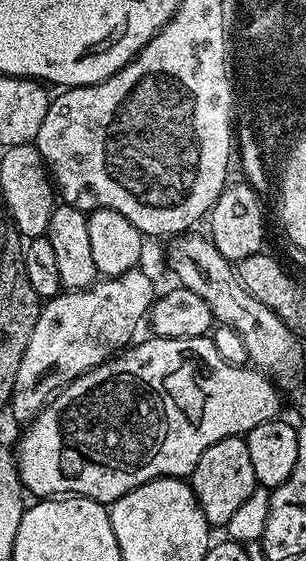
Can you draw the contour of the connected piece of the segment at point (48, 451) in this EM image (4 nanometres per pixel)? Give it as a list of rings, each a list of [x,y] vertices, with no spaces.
[[[150,335],[147,337],[147,341],[142,341],[139,345],[131,344],[111,357],[110,360],[100,363],[95,369],[89,369],[84,375],[80,375],[75,381],[58,390],[51,397],[49,403],[38,412],[38,416],[25,426],[26,434],[19,439],[18,445],[16,444],[16,456],[18,458],[18,474],[27,494],[35,493],[33,496],[38,499],[77,495],[91,497],[93,501],[113,503],[126,492],[158,477],[189,478],[190,474],[194,472],[200,455],[204,455],[204,451],[208,451],[208,447],[212,447],[212,443],[225,437],[242,437],[250,433],[252,427],[260,427],[260,423],[273,421],[279,416],[278,408],[281,407],[283,398],[280,396],[277,384],[257,367],[230,365],[224,359],[220,359],[220,351],[216,351],[213,336],[156,337]]]

